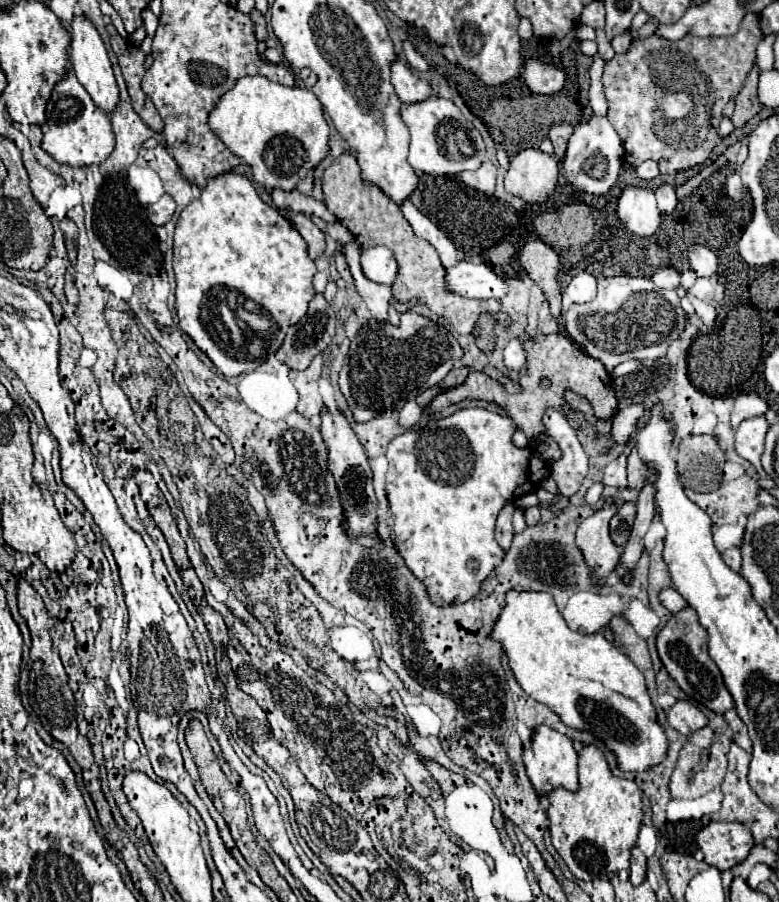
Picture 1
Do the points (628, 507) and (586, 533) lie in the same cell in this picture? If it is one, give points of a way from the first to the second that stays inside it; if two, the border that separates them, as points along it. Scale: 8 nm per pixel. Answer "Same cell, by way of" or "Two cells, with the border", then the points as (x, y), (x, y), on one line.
Two cells, with the border (618, 546), (613, 542), (613, 539), (610, 535), (610, 521), (611, 518), (613, 518), (613, 516), (617, 514), (617, 510), (620, 508), (621, 502)

